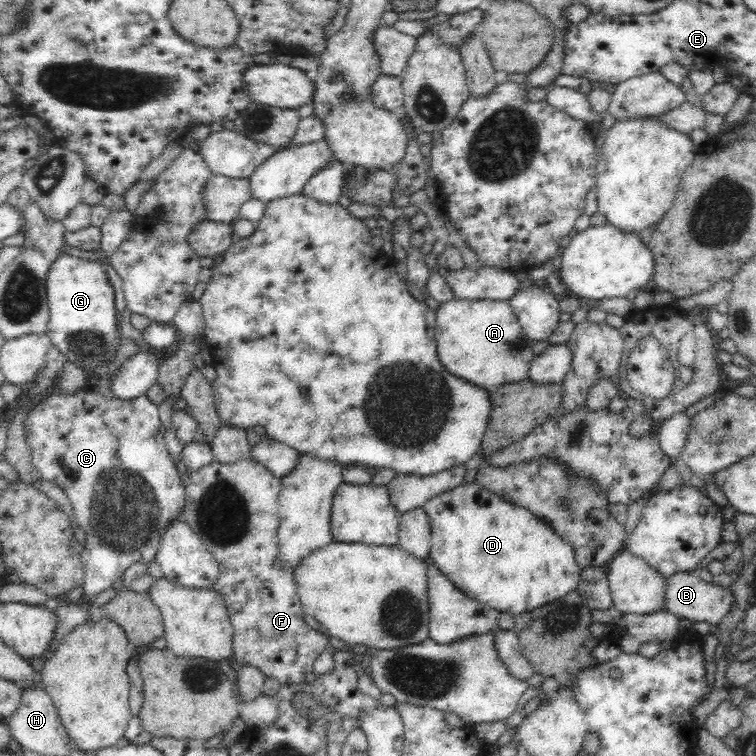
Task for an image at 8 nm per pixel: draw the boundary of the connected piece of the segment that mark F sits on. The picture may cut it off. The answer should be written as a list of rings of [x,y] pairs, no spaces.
[[[251,457],[232,464],[220,464],[213,460],[199,470],[189,471],[188,475],[190,484],[185,488],[183,517],[222,566],[213,589],[222,597],[235,630],[231,640],[231,655],[243,665],[258,668],[266,677],[278,679],[283,685],[304,681],[306,674],[313,672],[318,655],[330,649],[330,645],[325,633],[304,621],[306,615],[296,592],[291,568],[278,560],[280,511],[277,500],[280,480]]]

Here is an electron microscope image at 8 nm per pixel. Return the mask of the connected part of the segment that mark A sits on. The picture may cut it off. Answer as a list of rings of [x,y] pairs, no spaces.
[[[452,299],[435,310],[436,351],[440,365],[470,385],[491,392],[500,385],[527,380],[534,360],[533,341],[523,333],[508,301]]]

